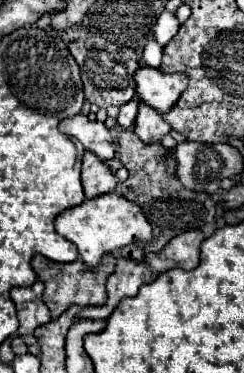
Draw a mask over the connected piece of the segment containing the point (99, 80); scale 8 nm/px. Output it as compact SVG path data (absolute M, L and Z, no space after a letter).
M92 36L86 40L74 40L74 42L70 42L68 48L70 48L76 64L80 66L84 96L88 102L92 102L100 108L124 106L128 100L132 100L136 96L134 72L140 66L140 60L132 48L116 46L114 42L110 42L102 36Z

